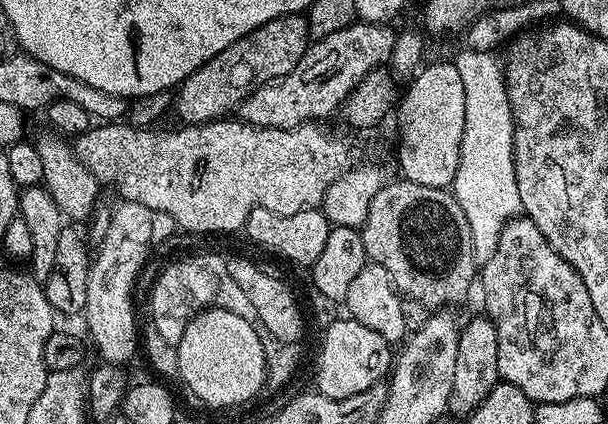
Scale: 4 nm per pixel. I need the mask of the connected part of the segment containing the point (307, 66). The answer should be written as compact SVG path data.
M359 20L332 35L315 40L288 75L250 92L238 106L241 120L256 127L294 129L297 125L318 123L341 110L347 95L370 72L385 66L394 50L395 30L377 21Z

